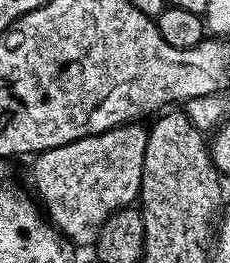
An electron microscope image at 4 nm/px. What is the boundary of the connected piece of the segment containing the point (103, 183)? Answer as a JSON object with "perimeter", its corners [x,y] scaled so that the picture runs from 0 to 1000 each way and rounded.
{"perimeter":[[[574,464],[478,487],[417,517],[374,517],[283,555],[196,570],[130,612],[130,726],[204,833],[313,932],[409,932],[465,833],[509,798],[600,764],[643,510],[643,490],[622,479]]]}

